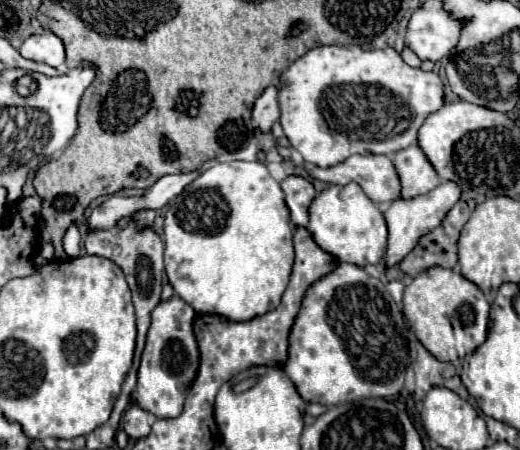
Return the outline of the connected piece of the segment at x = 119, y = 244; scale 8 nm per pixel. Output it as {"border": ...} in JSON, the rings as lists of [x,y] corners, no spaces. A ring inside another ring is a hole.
{"border":[[[124,217],[114,227],[106,229],[106,231],[102,231],[102,229],[88,231],[84,247],[90,255],[106,257],[106,259],[114,261],[124,271],[126,281],[128,281],[130,291],[132,291],[132,301],[134,301],[134,307],[136,307],[138,351],[142,351],[144,339],[146,339],[146,333],[148,333],[148,327],[150,327],[150,313],[160,303],[162,273],[164,273],[164,263],[162,263],[164,241],[162,241],[162,235],[158,235],[152,225],[140,225],[132,217]]]}

